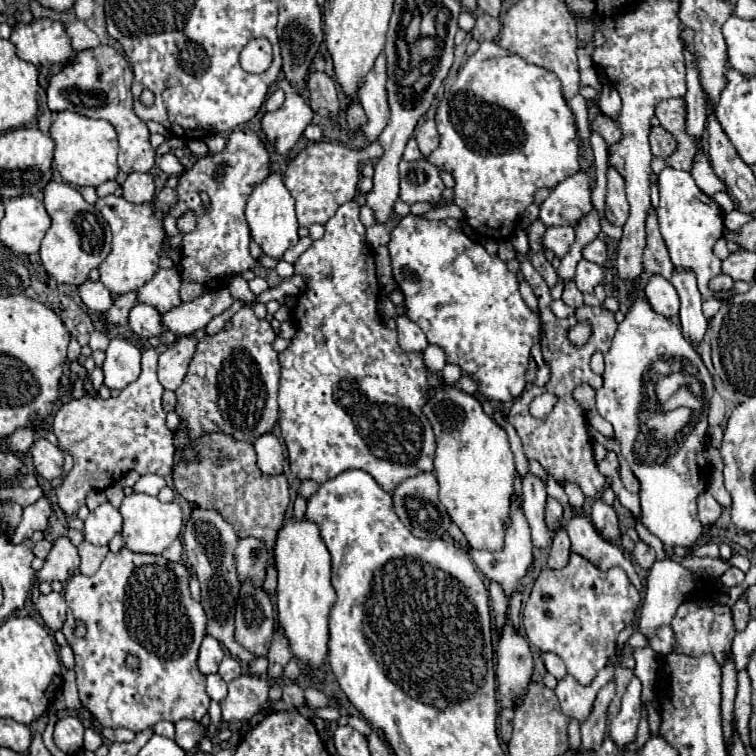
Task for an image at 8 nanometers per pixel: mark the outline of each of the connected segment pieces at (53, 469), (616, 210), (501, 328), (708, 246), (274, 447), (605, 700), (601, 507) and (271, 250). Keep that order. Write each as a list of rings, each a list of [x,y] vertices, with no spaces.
[[[36,439],[34,445],[30,447],[32,459],[34,459],[34,469],[40,477],[46,481],[52,481],[62,475],[62,465],[64,465],[64,453],[60,447],[52,445],[48,439]]]
[[[608,167],[606,219],[618,227],[622,227],[624,221],[628,219],[628,201],[626,201],[626,193],[624,193],[622,185],[624,185],[624,179],[620,177],[620,173],[616,173],[616,169]]]
[[[406,215],[392,229],[390,235],[392,235],[392,239],[388,243],[388,249],[390,249],[390,259],[392,259],[392,275],[394,275],[394,281],[398,283],[398,287],[402,289],[402,295],[404,295],[404,315],[424,331],[430,345],[438,345],[446,353],[446,363],[458,365],[464,375],[472,377],[478,383],[478,393],[484,395],[488,401],[506,403],[506,401],[514,401],[516,397],[520,397],[520,393],[524,391],[524,383],[526,383],[524,373],[528,371],[528,365],[530,365],[530,349],[532,349],[534,343],[540,341],[540,317],[538,317],[536,311],[532,311],[524,303],[524,299],[522,299],[522,295],[518,291],[516,275],[506,269],[506,263],[500,261],[498,255],[490,255],[480,243],[474,243],[462,231],[450,229],[444,221],[426,221],[426,219],[416,217],[416,215]]]
[[[666,167],[660,177],[660,203],[658,203],[658,219],[660,219],[660,231],[668,245],[672,263],[676,267],[690,267],[698,277],[698,289],[702,293],[702,299],[710,299],[712,295],[726,299],[728,293],[712,293],[708,289],[708,281],[716,275],[720,275],[720,259],[712,253],[714,243],[722,237],[724,229],[724,213],[714,203],[712,197],[702,193],[692,179],[688,171],[676,171],[672,167]]]
[[[272,433],[262,435],[254,443],[254,449],[258,455],[258,467],[264,475],[280,475],[284,471],[282,469],[284,453],[282,453],[282,445],[276,435],[272,435]]]
[[[608,681],[596,697],[594,709],[590,713],[590,717],[580,725],[582,729],[582,749],[600,749],[604,735],[606,735],[606,713],[608,713],[608,705],[614,697],[616,685],[614,681]]]
[[[596,499],[596,503],[592,505],[592,515],[590,515],[596,531],[610,543],[620,539],[620,527],[618,527],[618,517],[616,511],[606,505],[602,499]]]
[[[270,173],[264,183],[256,185],[246,205],[246,219],[250,225],[252,239],[260,245],[264,255],[272,259],[280,259],[286,249],[298,243],[298,221],[294,213],[294,201],[288,189],[284,187],[280,173]]]

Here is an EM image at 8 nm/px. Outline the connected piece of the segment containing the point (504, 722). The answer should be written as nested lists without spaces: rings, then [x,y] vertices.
[[[502,709],[502,713],[500,713],[500,737],[506,743],[512,737],[512,717],[514,717],[514,711],[512,709]]]

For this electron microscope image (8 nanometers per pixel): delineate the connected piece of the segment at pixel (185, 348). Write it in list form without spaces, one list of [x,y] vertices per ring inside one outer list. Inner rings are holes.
[[[178,337],[178,341],[166,347],[158,359],[158,379],[164,389],[176,391],[184,379],[192,353],[196,349],[194,337]]]

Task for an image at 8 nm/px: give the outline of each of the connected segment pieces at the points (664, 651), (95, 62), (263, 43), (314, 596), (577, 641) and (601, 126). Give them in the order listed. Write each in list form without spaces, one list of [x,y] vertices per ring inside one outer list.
[[[664,627],[660,633],[656,633],[656,641],[652,641],[652,649],[658,655],[668,655],[672,651],[672,629]]]
[[[98,45],[94,49],[84,49],[76,53],[56,75],[52,75],[48,83],[48,107],[50,111],[72,111],[84,117],[106,119],[114,125],[120,141],[118,167],[122,173],[148,173],[154,167],[154,149],[150,145],[150,131],[142,119],[136,117],[132,109],[132,69],[128,61],[108,45]]]
[[[252,39],[240,53],[240,65],[248,73],[264,73],[272,63],[272,45],[266,39]]]
[[[288,519],[278,533],[274,557],[278,569],[278,625],[288,639],[294,657],[318,669],[328,657],[328,615],[336,601],[336,591],[330,583],[332,559],[320,539],[318,525],[306,519]]]
[[[572,553],[560,573],[544,569],[536,579],[524,607],[524,631],[534,649],[556,653],[580,685],[590,685],[608,659],[616,655],[616,637],[632,623],[638,605],[640,593],[630,583],[624,569],[612,567],[600,571],[588,559]]]
[[[606,115],[598,117],[598,119],[592,123],[592,129],[598,131],[598,133],[606,139],[608,145],[612,145],[612,141],[620,141],[620,127],[618,127],[612,119],[608,119]]]

